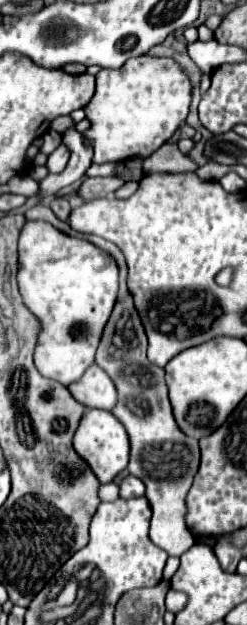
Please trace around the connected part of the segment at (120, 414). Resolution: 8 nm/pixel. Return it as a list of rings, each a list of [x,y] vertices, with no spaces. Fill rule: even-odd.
[[[35,205],[29,211],[25,211],[25,217],[29,221],[47,221],[53,227],[57,227],[59,231],[67,233],[67,235],[77,235],[93,245],[97,245],[99,249],[107,251],[109,255],[113,255],[117,259],[119,265],[119,273],[121,273],[121,285],[119,285],[119,297],[115,303],[115,309],[111,313],[111,319],[107,321],[107,327],[103,331],[101,337],[101,345],[97,349],[97,365],[101,369],[105,369],[109,373],[109,377],[113,379],[117,393],[119,393],[119,403],[113,409],[113,415],[125,425],[127,433],[129,433],[129,441],[131,441],[131,461],[129,461],[129,473],[139,477],[145,487],[147,493],[145,497],[149,499],[149,505],[153,509],[153,519],[151,519],[151,529],[149,529],[149,537],[155,545],[159,545],[161,549],[165,549],[169,555],[183,555],[191,543],[189,539],[193,539],[193,535],[189,533],[187,525],[185,525],[185,495],[191,489],[193,477],[197,475],[200,464],[200,448],[199,441],[181,433],[181,429],[175,423],[173,417],[173,409],[167,397],[167,383],[165,383],[165,371],[161,367],[155,367],[149,363],[145,351],[147,351],[147,335],[145,329],[141,325],[139,313],[135,309],[133,303],[133,295],[131,291],[127,291],[127,263],[125,257],[121,253],[121,249],[101,237],[95,235],[81,235],[75,233],[67,223],[59,221],[53,211],[47,205]],[[177,471],[185,471],[185,479],[177,479]]]

